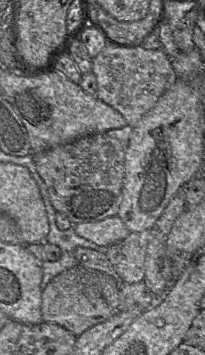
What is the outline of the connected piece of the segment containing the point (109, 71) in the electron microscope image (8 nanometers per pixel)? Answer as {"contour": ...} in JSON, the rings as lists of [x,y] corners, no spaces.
{"contour":[[[114,42],[92,58],[91,72],[97,79],[96,96],[120,112],[131,127],[136,126],[179,78],[173,69],[172,59],[162,49],[148,50],[143,45],[126,47]]]}

